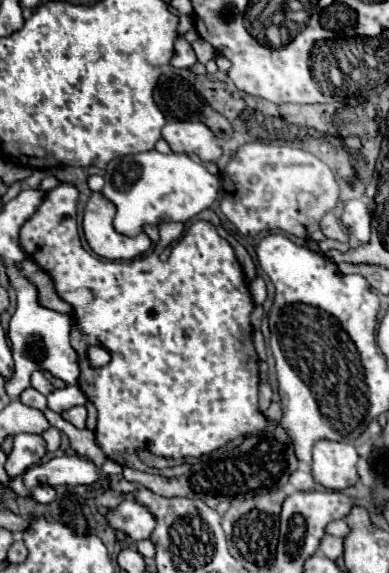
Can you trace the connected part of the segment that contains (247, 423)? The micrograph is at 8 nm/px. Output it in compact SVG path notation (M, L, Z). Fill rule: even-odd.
M60 183L56 189L48 191L44 195L44 201L36 209L36 213L24 223L24 227L20 231L20 243L22 243L22 249L54 279L58 295L66 303L70 303L74 307L76 325L72 329L72 347L78 353L78 367L80 367L78 387L84 391L86 399L92 401L96 405L96 409L98 409L98 425L96 425L96 431L94 431L98 447L106 455L110 455L108 459L116 461L122 467L140 469L144 473L156 473L156 469L146 467L138 459L138 455L136 455L138 449L148 449L154 455L174 457L174 459L180 459L180 457L202 457L202 455L212 453L214 449L220 449L222 445L226 445L228 441L232 441L236 437L248 437L252 433L268 433L268 429L272 429L272 421L268 421L260 413L260 409L258 409L258 383L260 383L260 379L258 379L258 357L256 357L256 351L254 351L254 345L252 345L252 325L250 325L250 313L254 309L254 301L252 301L250 289L248 289L248 285L244 281L244 271L242 271L242 267L240 267L240 263L238 263L230 243L226 239L222 239L216 233L214 225L210 225L208 221L196 221L196 223L190 225L188 233L178 239L178 243L174 245L174 249L170 253L170 259L166 263L162 263L158 259L156 251L150 251L146 257L138 257L134 261L100 259L100 257L88 253L82 247L77 220L74 220L77 213L77 201L78 189L74 185L70 185L70 183ZM90 345L104 347L112 355L112 361L106 367L102 367L102 369L92 369L88 359L86 359L86 353L84 353Z

